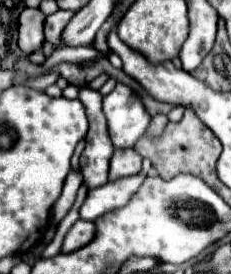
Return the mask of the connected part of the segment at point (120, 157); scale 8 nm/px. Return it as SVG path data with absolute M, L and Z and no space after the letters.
M133 147L131 149L115 149L115 153L111 157L109 181L139 173L141 171L141 163L143 163L143 157L139 157L139 153Z

